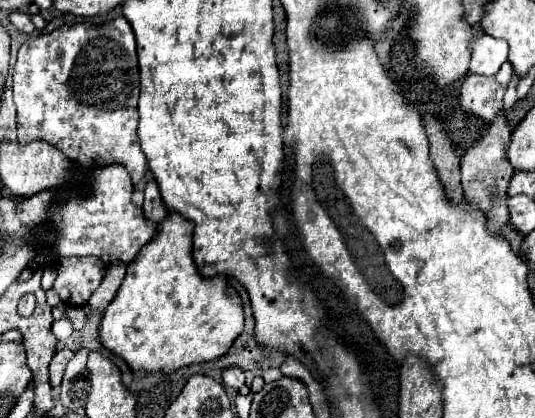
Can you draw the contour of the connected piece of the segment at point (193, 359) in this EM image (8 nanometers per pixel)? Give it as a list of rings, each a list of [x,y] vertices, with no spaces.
[[[170,212],[160,224],[158,224],[158,232],[154,240],[150,240],[140,252],[138,256],[128,264],[128,270],[126,270],[126,278],[116,294],[116,298],[110,302],[110,306],[104,310],[104,316],[102,316],[102,322],[100,322],[100,328],[98,328],[98,336],[100,336],[100,342],[104,348],[108,348],[110,352],[114,352],[116,356],[120,356],[122,360],[126,360],[126,364],[130,368],[134,368],[134,374],[148,374],[148,372],[176,372],[184,366],[190,366],[190,364],[200,364],[200,362],[210,362],[210,360],[216,360],[220,356],[224,356],[232,342],[240,336],[242,332],[242,324],[244,324],[244,316],[242,316],[242,302],[240,302],[240,296],[234,292],[234,288],[228,284],[228,280],[224,276],[214,276],[214,278],[202,278],[194,266],[194,260],[192,260],[192,222],[188,222],[186,218],[182,218],[180,214],[176,212]]]

